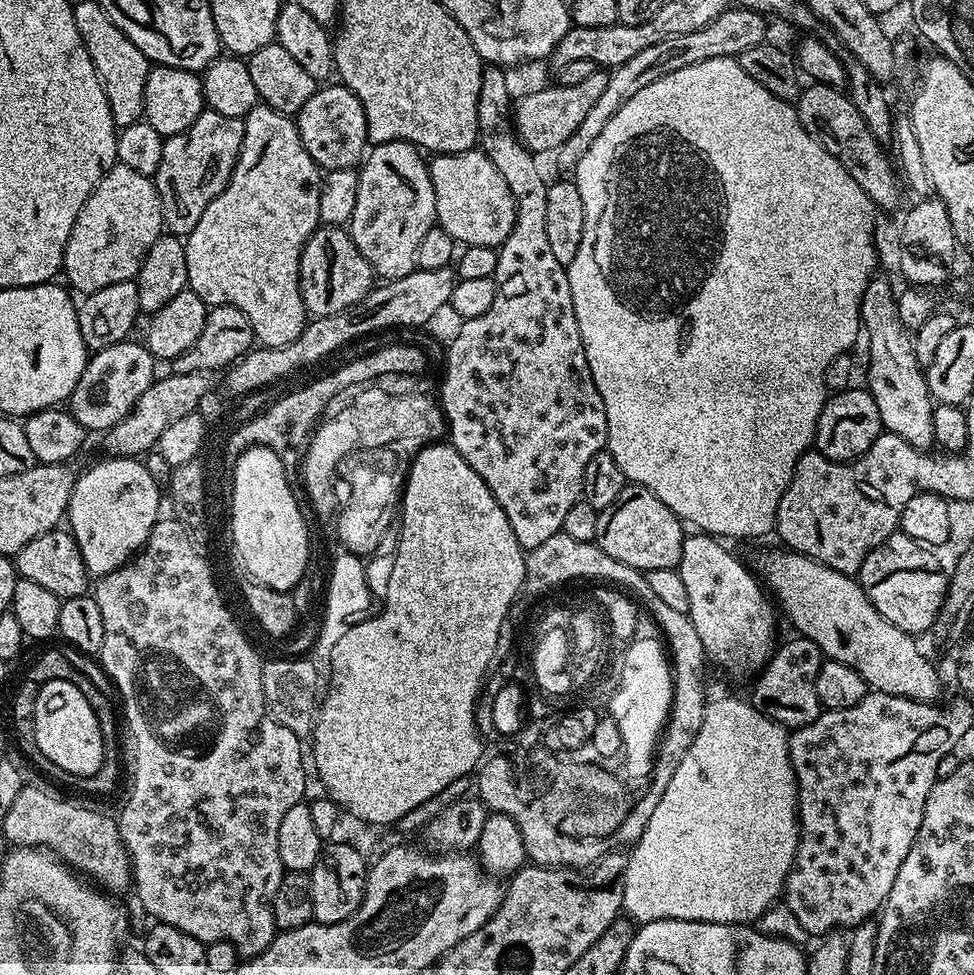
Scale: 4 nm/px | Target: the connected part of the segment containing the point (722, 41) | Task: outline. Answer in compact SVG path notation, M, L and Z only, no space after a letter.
M729 6L725 12L718 14L718 18L714 18L714 22L702 26L702 30L690 30L690 34L674 34L670 38L662 38L662 42L655 46L619 61L613 67L616 69L608 72L609 82L598 102L594 103L569 140L562 142L554 152L557 166L568 170L576 169L578 162L582 162L582 154L586 154L586 150L594 146L594 138L602 134L602 126L606 126L606 122L610 122L610 118L614 118L614 114L618 114L618 110L622 110L622 106L626 106L626 102L630 102L630 98L634 98L638 90L650 86L650 82L658 82L658 78L666 78L666 74L674 74L674 70L694 66L694 62L706 62L706 58L739 58L742 50L750 50L750 46L765 43L764 20L765 17L759 12Z

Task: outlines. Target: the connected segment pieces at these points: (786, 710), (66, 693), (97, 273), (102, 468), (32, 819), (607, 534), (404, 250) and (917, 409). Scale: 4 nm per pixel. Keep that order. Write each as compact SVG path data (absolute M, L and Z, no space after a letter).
M796 634L793 640L779 645L768 659L764 669L755 677L750 703L766 718L780 724L785 730L810 726L820 717L822 711L818 698L818 670L826 659L820 647L810 638Z
M50 681L39 685L34 706L34 734L36 735L36 751L45 756L56 768L69 772L72 778L94 775L103 762L103 738L99 729L98 718L90 708L82 691L68 681Z
M117 162L109 172L105 172L90 198L86 198L86 206L78 210L78 218L74 218L74 230L70 230L64 251L63 279L68 279L67 283L73 289L76 287L80 294L102 290L102 286L114 286L114 282L131 280L140 271L144 255L150 246L154 246L164 231L164 215L155 179L137 174L130 170L130 166L122 166Z
M127 456L102 458L77 475L66 513L84 565L96 578L112 573L141 551L160 518L160 490L144 462Z
M32 782L25 783L23 788L18 790L18 798L14 798L10 810L2 818L2 831L6 834L9 845L22 848L39 848L43 846L47 851L55 854L63 860L73 872L87 878L93 885L99 886L109 894L129 891L133 883L132 860L128 856L126 846L120 837L120 826L115 819L103 816L100 812L95 812L92 808L79 808L76 804L71 804L68 800L63 800L60 796L55 796L52 792L47 792L44 788Z
M625 483L622 494L618 494L610 506L599 509L599 513L598 534L594 542L606 550L610 558L618 558L618 562L626 562L626 566L634 566L645 574L679 565L685 525L668 509L666 502L646 490L646 486Z
M395 140L375 145L358 168L358 202L350 221L350 235L362 258L370 262L373 273L384 282L416 271L418 246L426 230L436 224L434 186L423 158L416 145Z
M874 278L866 286L860 303L860 322L863 335L868 336L868 384L866 390L878 405L878 414L883 431L892 432L898 438L910 442L917 450L928 450L934 444L934 418L932 410L934 401L928 394L928 377L922 371L918 358L914 358L912 345L913 333L905 328L896 313L897 293L892 292L892 284L888 280Z

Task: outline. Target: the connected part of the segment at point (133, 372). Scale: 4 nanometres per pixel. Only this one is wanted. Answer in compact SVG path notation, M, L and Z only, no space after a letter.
M121 342L89 355L88 365L82 370L82 378L78 378L78 386L74 386L70 397L70 411L76 420L100 420L101 429L110 429L122 422L122 418L132 412L138 398L146 394L157 375L158 361L143 343L132 343Z

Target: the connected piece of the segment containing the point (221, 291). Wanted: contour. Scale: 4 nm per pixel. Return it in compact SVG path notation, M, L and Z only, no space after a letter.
M260 102L257 103L255 108L249 110L247 116L243 117L243 121L244 137L242 138L242 150L238 154L238 162L230 174L230 182L224 187L222 194L218 194L218 198L214 198L214 202L210 202L210 206L206 206L206 211L203 212L202 218L198 218L198 226L194 226L192 233L184 240L188 288L194 294L198 294L198 298L202 298L202 302L206 305L225 304L226 306L238 306L238 310L242 310L242 314L246 314L246 318L250 318L253 337L263 347L281 348L290 342L294 342L298 338L298 334L302 334L305 324L310 319L308 311L304 309L304 303L302 302L300 259L302 258L302 250L306 246L306 242L315 234L317 228L321 227L320 215L318 214L318 198L320 197L322 170L314 162L314 158L310 158L310 154L306 154L306 146L302 146L302 138L298 134L295 119L291 115L274 110L268 107L267 104Z

